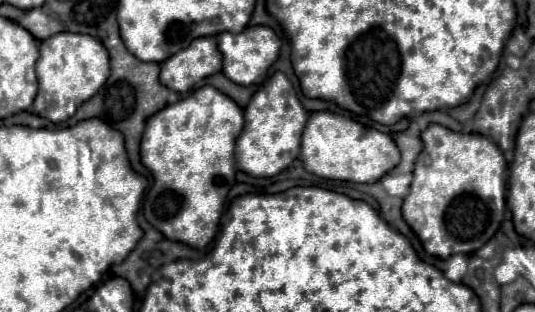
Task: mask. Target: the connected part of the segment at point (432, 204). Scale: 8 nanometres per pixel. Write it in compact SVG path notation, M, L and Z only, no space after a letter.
M429 125L423 131L425 149L415 161L413 183L409 195L403 199L403 217L411 229L421 239L429 255L447 259L455 253L475 253L479 251L499 229L505 213L505 181L507 181L507 163L499 147L477 133L453 133L441 125Z

